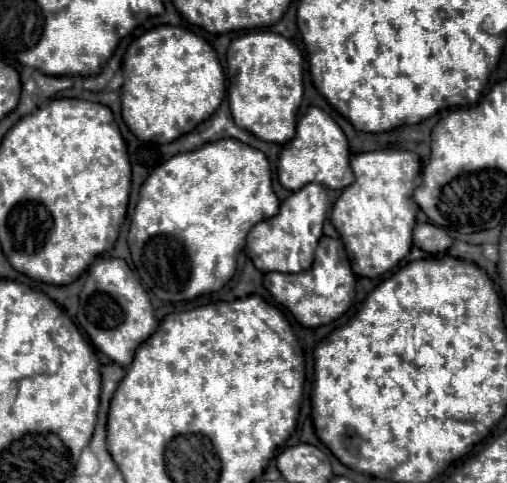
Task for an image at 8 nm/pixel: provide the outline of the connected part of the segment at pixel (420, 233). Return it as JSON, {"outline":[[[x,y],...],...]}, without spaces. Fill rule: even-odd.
{"outline":[[[418,223],[414,229],[414,245],[426,253],[446,253],[452,245],[452,239],[442,227],[432,223]]]}

